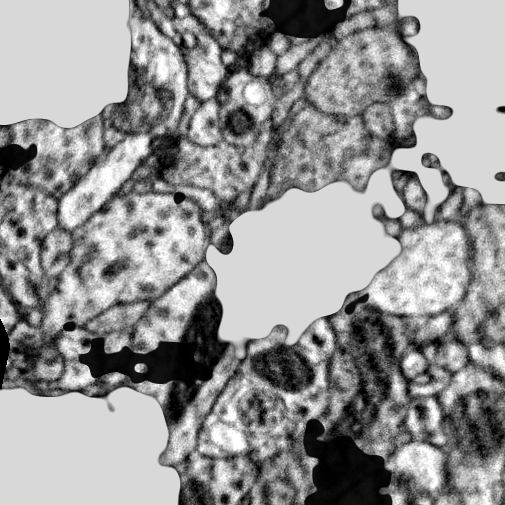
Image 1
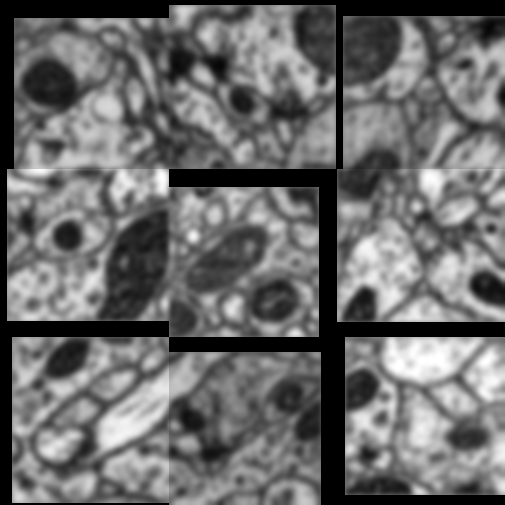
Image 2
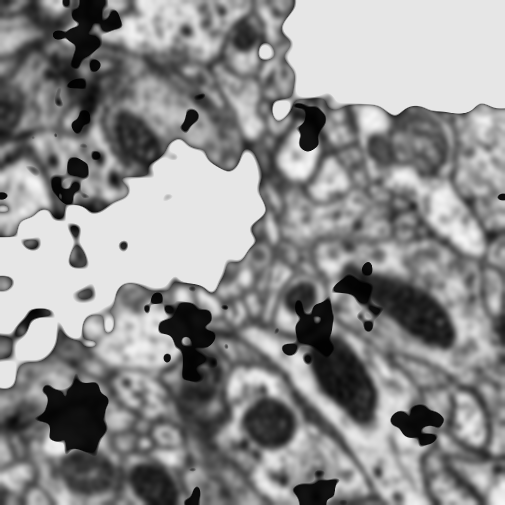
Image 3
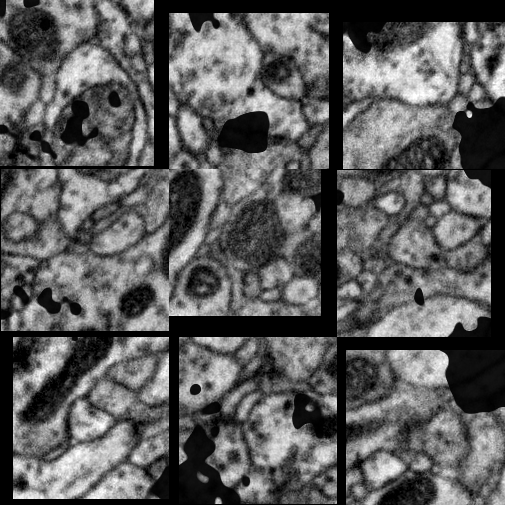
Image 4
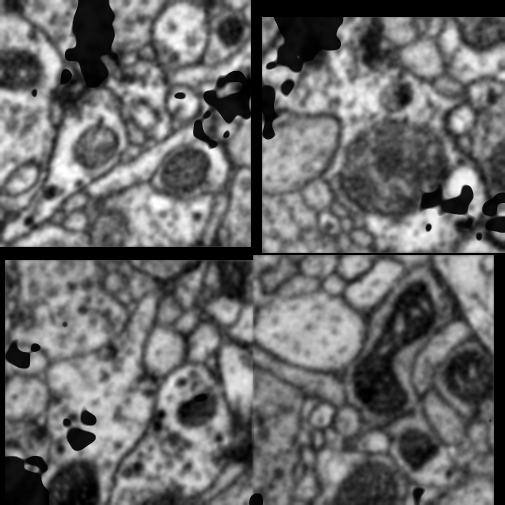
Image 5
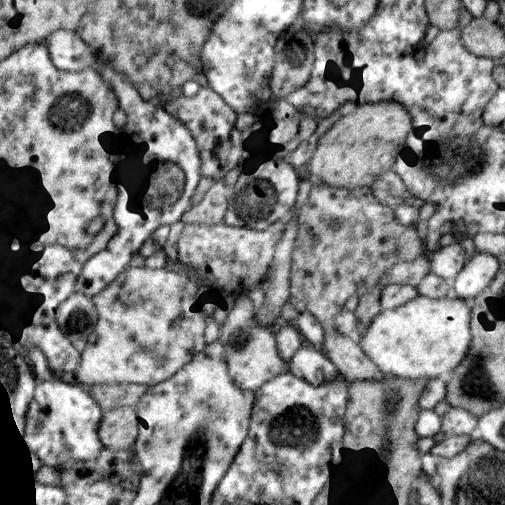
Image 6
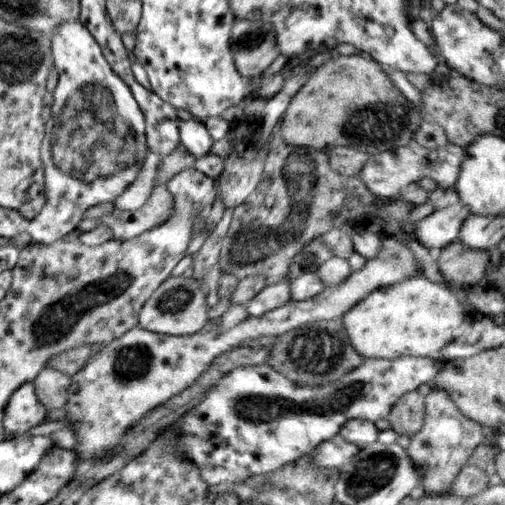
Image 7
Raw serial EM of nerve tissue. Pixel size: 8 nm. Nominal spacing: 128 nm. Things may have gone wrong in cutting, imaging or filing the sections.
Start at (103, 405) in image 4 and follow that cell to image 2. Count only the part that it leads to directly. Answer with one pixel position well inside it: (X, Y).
(83, 412)

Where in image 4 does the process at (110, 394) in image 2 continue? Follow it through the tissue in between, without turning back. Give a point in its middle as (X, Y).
(136, 375)

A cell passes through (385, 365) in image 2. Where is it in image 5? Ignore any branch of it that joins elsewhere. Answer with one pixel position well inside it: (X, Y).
(320, 332)

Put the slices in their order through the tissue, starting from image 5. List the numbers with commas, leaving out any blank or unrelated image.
5, 6, 1, 3, 7, 4, 2

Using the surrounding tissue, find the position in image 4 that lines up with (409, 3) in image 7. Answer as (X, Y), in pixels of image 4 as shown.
(443, 36)

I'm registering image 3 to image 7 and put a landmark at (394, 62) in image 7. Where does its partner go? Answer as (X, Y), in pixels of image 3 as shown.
(115, 55)

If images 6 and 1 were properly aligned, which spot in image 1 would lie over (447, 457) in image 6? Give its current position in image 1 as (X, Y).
(439, 392)

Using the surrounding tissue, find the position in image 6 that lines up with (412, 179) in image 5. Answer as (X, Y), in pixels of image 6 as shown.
(474, 164)

